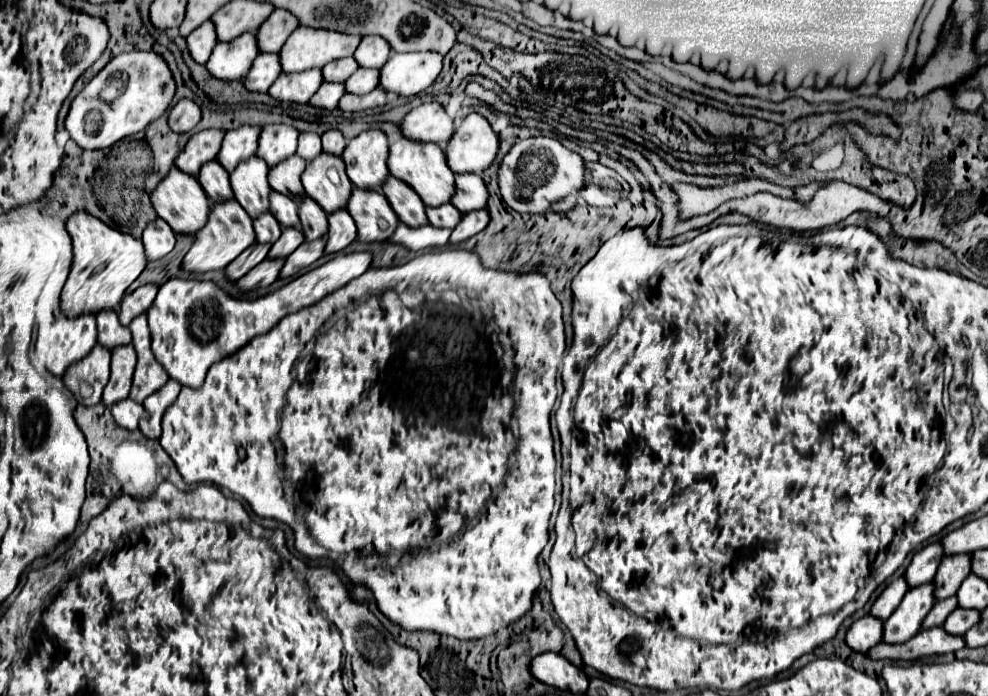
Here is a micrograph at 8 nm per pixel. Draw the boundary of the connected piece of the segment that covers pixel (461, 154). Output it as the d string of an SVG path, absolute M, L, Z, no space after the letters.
M471 113L455 129L451 141L445 147L447 167L455 175L481 173L493 163L497 147L499 139L489 121L477 113Z

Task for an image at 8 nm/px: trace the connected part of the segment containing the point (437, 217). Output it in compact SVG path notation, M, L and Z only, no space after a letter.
M445 203L441 207L435 207L435 209L427 209L427 219L429 219L429 225L433 227L447 227L447 229L455 229L455 225L461 221L461 213L451 205L451 203Z

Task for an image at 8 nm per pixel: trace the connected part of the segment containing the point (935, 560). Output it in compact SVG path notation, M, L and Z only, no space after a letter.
M931 543L927 547L923 547L921 551L917 551L905 571L905 581L911 587L919 587L923 583L931 583L935 577L935 571L939 567L943 559L943 549L941 543Z

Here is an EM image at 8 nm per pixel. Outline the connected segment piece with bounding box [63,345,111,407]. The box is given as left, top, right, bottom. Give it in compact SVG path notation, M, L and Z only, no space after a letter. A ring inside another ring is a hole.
M95 345L93 351L85 359L73 363L67 369L67 373L63 377L63 383L67 385L67 389L77 391L81 381L85 381L85 383L89 383L93 387L93 395L89 399L77 397L77 401L81 405L91 407L91 405L97 405L101 401L103 387L109 381L109 363L111 363L111 351L101 347L101 345Z

